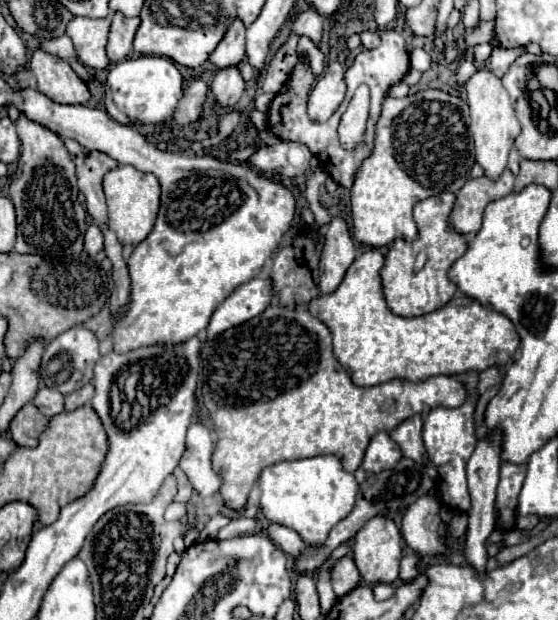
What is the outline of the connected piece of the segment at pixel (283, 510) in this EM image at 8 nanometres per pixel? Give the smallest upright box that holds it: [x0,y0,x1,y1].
[259,455,359,547]

